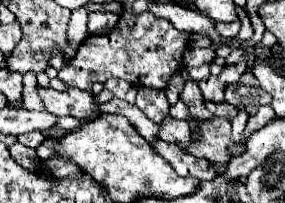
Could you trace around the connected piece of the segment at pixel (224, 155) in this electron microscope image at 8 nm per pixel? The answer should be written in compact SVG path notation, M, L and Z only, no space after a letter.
M209 119L209 121L199 121L201 129L201 141L191 141L191 147L187 153L195 157L203 157L213 165L227 165L231 159L229 147L241 145L241 141L233 141L231 135L231 123L221 121L221 119Z

